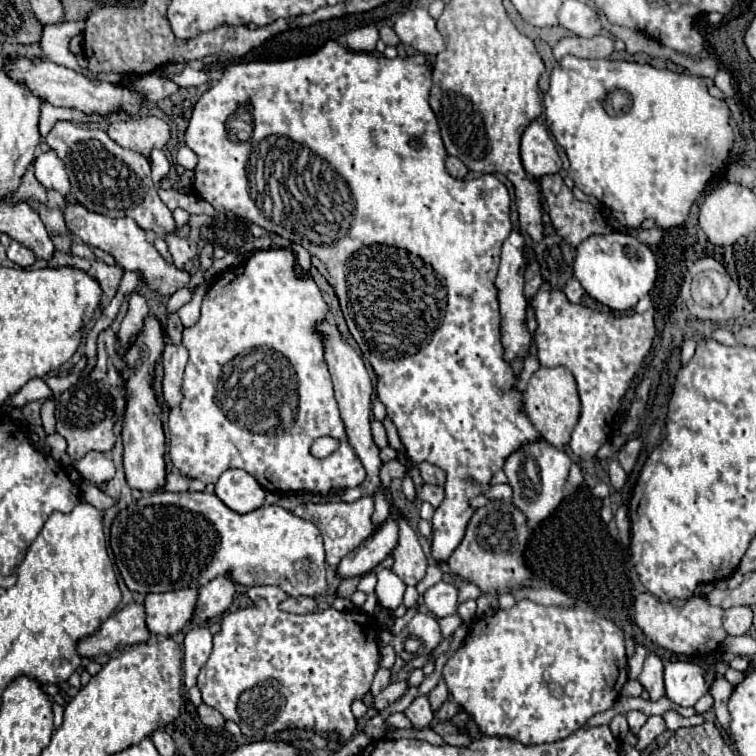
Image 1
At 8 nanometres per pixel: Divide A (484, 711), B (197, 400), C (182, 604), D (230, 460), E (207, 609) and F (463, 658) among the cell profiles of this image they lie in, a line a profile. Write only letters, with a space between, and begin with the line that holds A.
A F
B D
C
E

